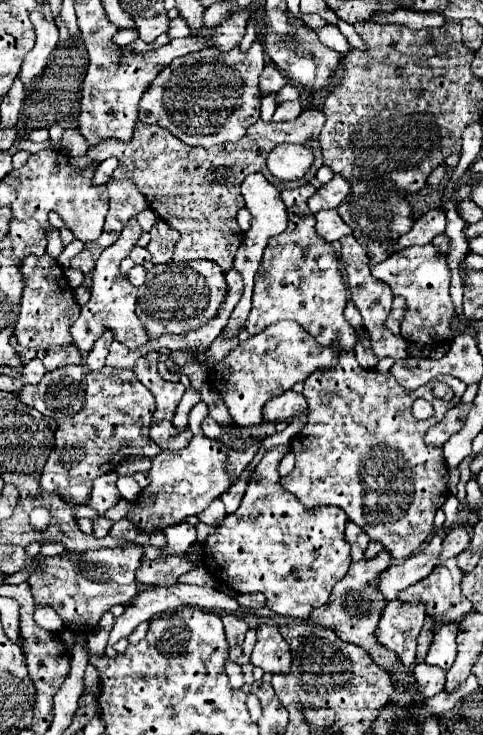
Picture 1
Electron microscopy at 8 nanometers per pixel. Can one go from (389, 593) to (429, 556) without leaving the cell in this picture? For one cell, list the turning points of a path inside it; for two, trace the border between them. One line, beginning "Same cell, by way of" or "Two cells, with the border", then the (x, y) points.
Same cell, by way of (412, 569)

